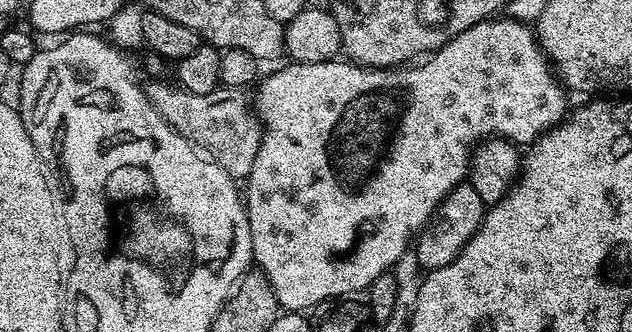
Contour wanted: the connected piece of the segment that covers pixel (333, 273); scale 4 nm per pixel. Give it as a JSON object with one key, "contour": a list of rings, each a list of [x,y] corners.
{"contour":[[[493,17],[484,19],[478,25],[474,25],[470,29],[466,29],[462,33],[458,33],[458,37],[454,37],[446,45],[442,45],[432,54],[429,54],[423,61],[417,61],[411,65],[402,67],[360,67],[357,63],[351,61],[343,61],[340,63],[339,58],[326,61],[318,61],[317,64],[306,64],[298,62],[289,62],[289,67],[280,67],[277,71],[272,71],[263,76],[259,80],[258,86],[254,91],[254,110],[257,119],[262,124],[262,134],[260,136],[260,148],[258,149],[258,157],[254,157],[254,169],[248,174],[246,180],[246,206],[248,209],[248,220],[250,221],[250,241],[252,242],[252,257],[255,266],[263,271],[264,275],[270,281],[270,285],[274,289],[274,297],[278,297],[281,308],[288,313],[304,313],[307,307],[319,308],[321,305],[327,304],[329,301],[340,301],[345,297],[356,297],[359,293],[367,292],[368,287],[380,275],[389,274],[395,268],[396,262],[405,255],[409,250],[410,241],[415,240],[420,232],[428,226],[430,220],[440,210],[440,203],[444,200],[459,183],[468,179],[468,168],[474,148],[481,141],[499,137],[501,139],[509,139],[511,143],[517,145],[531,145],[536,142],[540,136],[545,135],[552,127],[556,127],[559,123],[565,122],[566,116],[569,114],[568,107],[569,96],[566,94],[566,88],[563,83],[556,77],[555,71],[552,70],[552,64],[548,62],[548,58],[544,56],[544,50],[540,47],[540,42],[536,39],[536,32],[527,22],[520,22],[509,17]]]}

